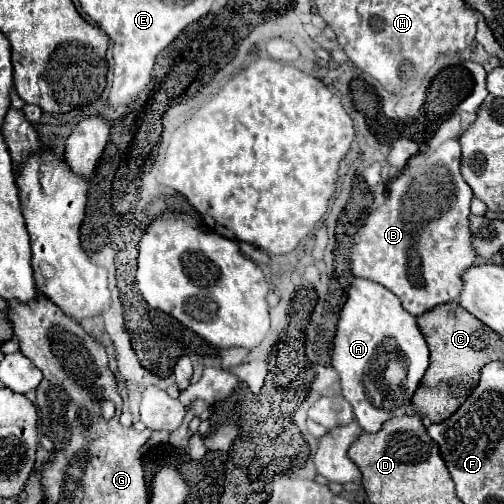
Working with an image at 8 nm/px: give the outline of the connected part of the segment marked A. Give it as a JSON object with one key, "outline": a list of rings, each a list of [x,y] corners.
{"outline":[[[356,278],[340,312],[332,366],[340,376],[342,394],[352,404],[364,432],[376,434],[390,418],[404,416],[428,368],[428,344],[402,302],[378,282]]]}

